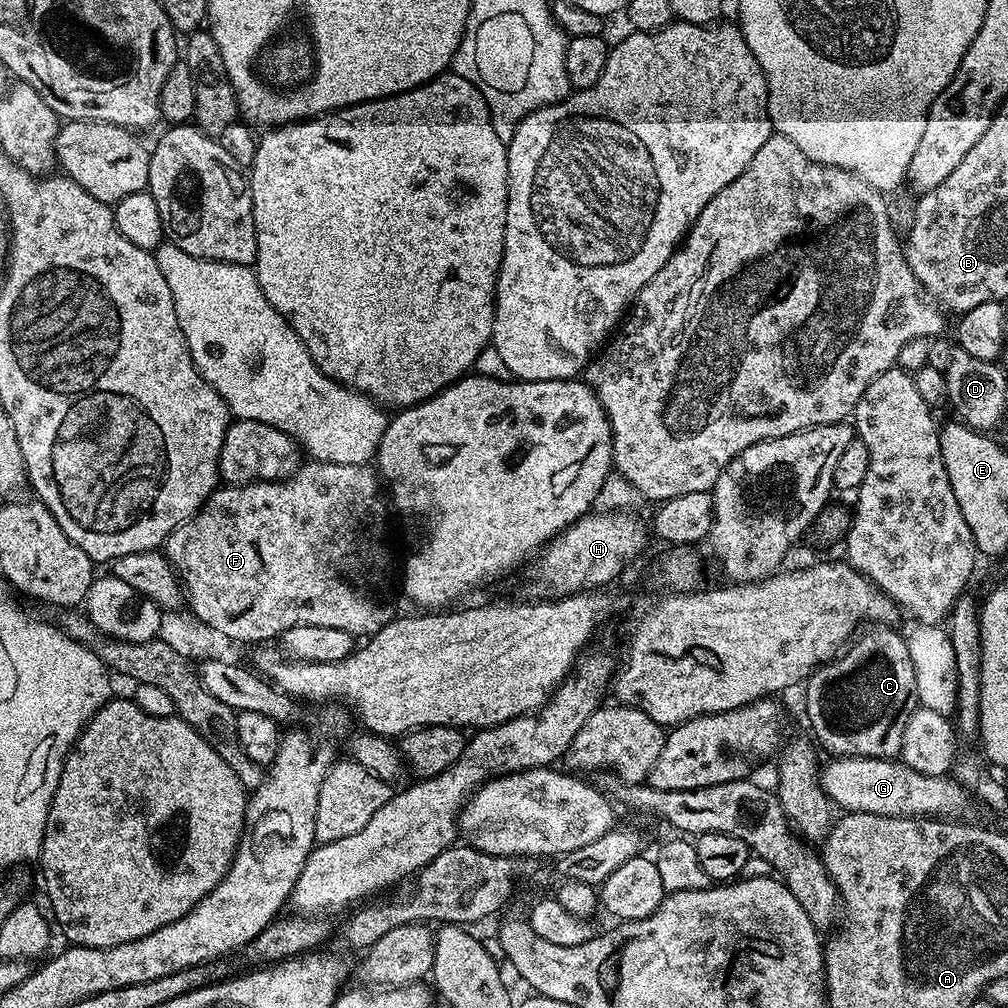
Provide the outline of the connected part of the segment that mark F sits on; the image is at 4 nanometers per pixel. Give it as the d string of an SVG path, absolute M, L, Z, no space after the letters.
M321 460L304 462L284 480L257 480L255 484L217 487L192 519L178 525L171 532L162 545L162 551L182 581L191 615L241 645L256 646L261 642L275 641L286 628L294 626L334 626L334 630L346 630L351 636L367 638L385 628L394 618L392 600L388 597L387 586L384 585L388 580L388 567L392 564L392 552L388 549L388 512L390 516L390 504L375 467L368 464L342 466L338 462Z

